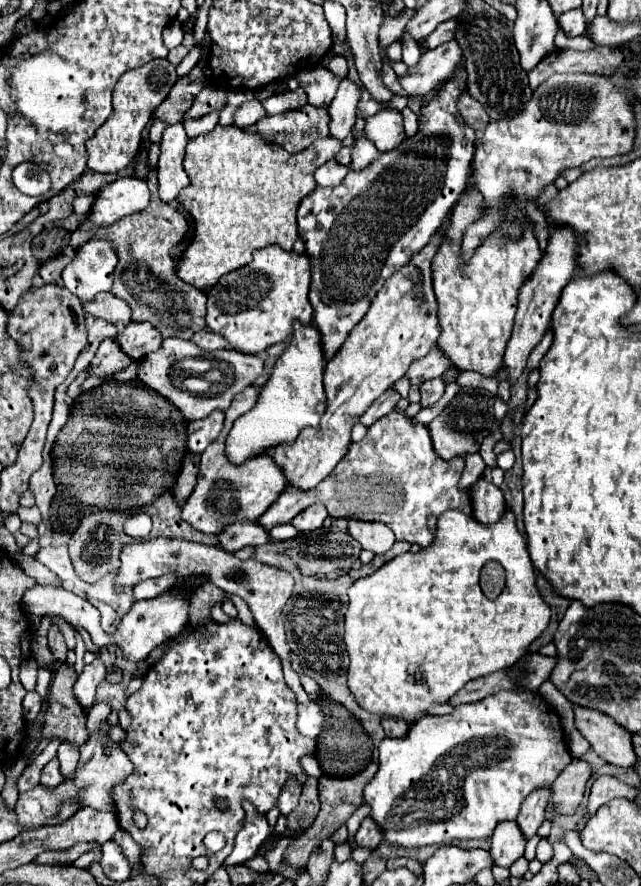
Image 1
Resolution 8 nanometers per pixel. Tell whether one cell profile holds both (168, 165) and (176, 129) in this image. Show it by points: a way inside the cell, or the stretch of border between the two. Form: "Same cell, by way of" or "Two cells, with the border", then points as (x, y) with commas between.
Same cell, by way of (172, 150)

